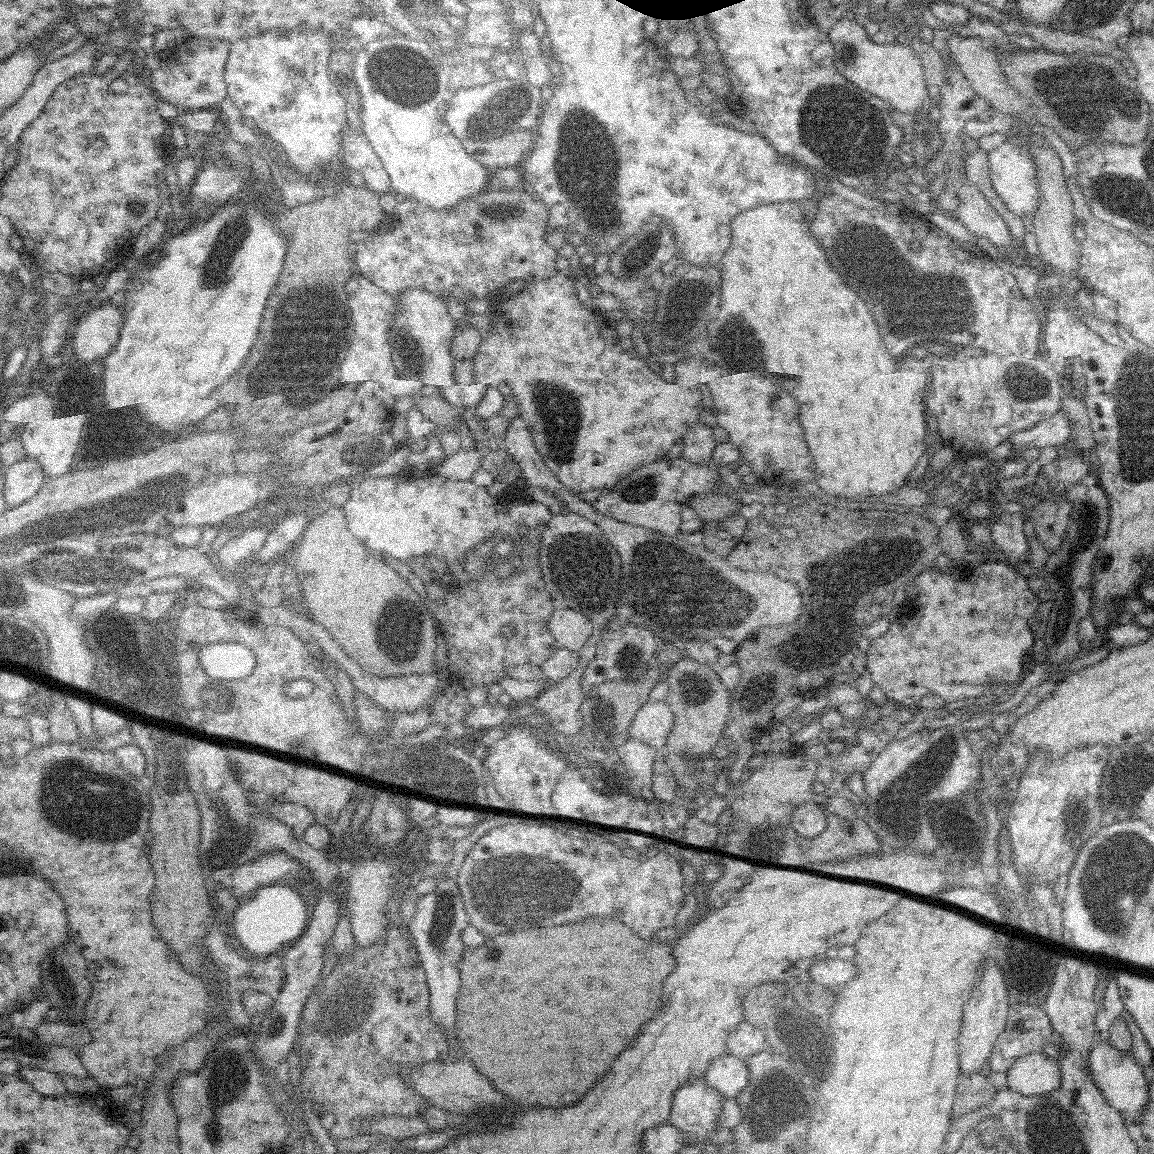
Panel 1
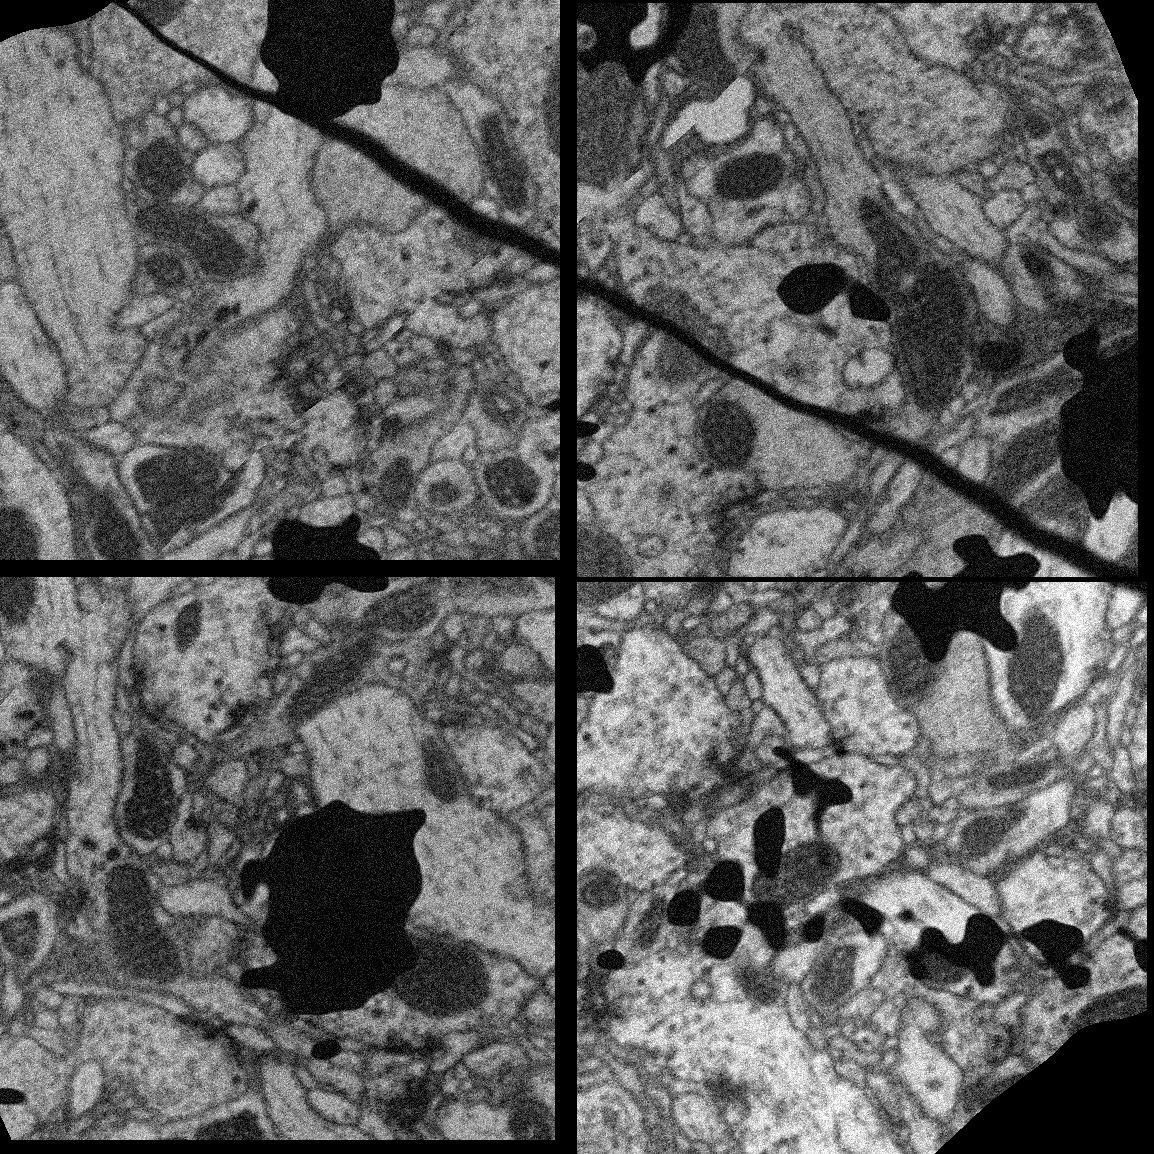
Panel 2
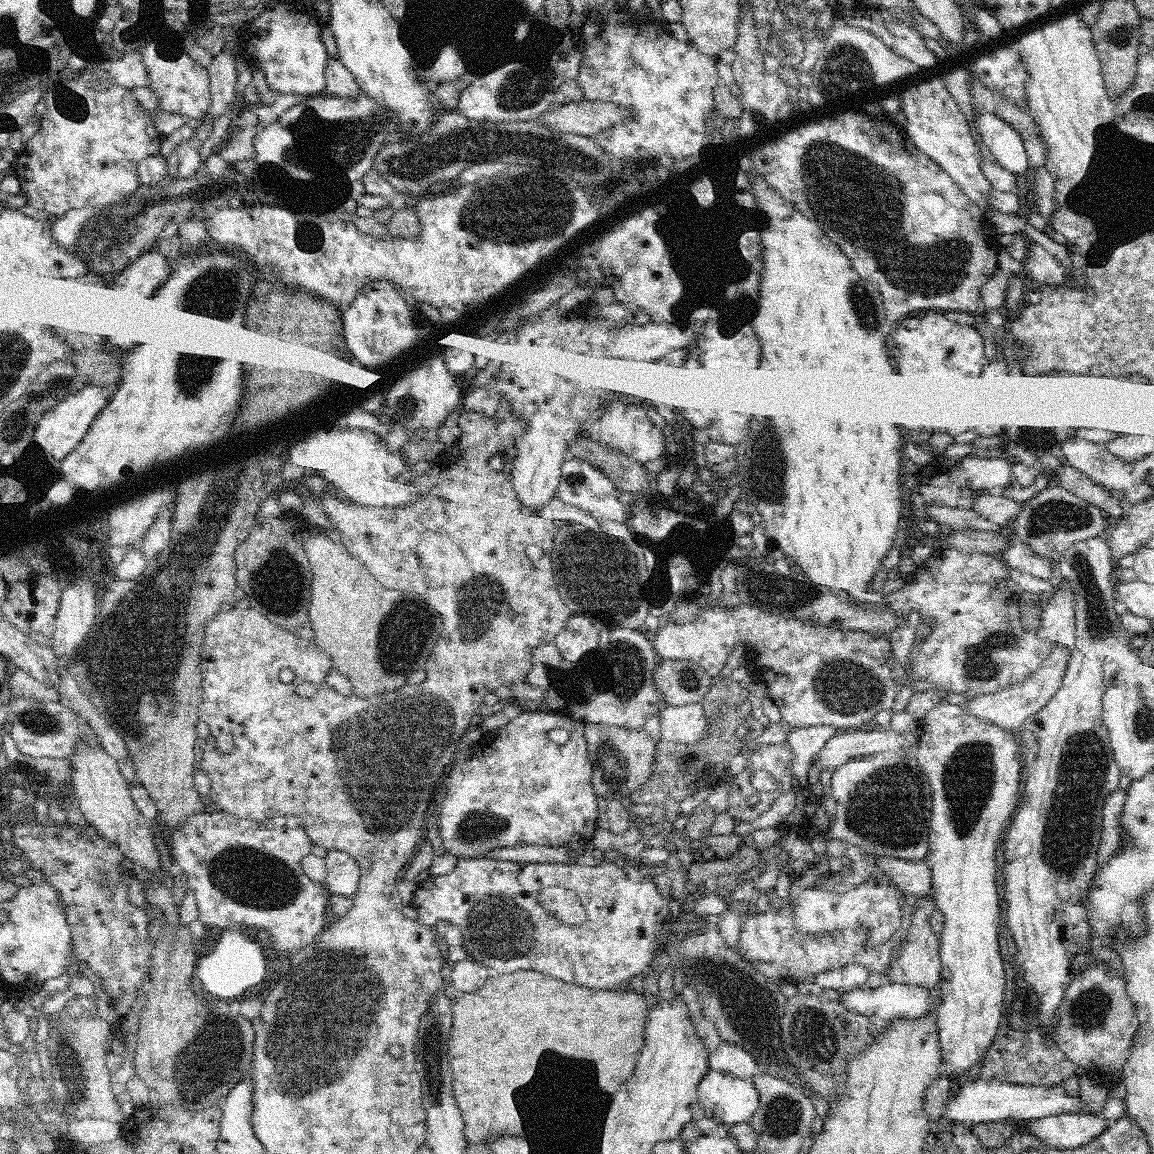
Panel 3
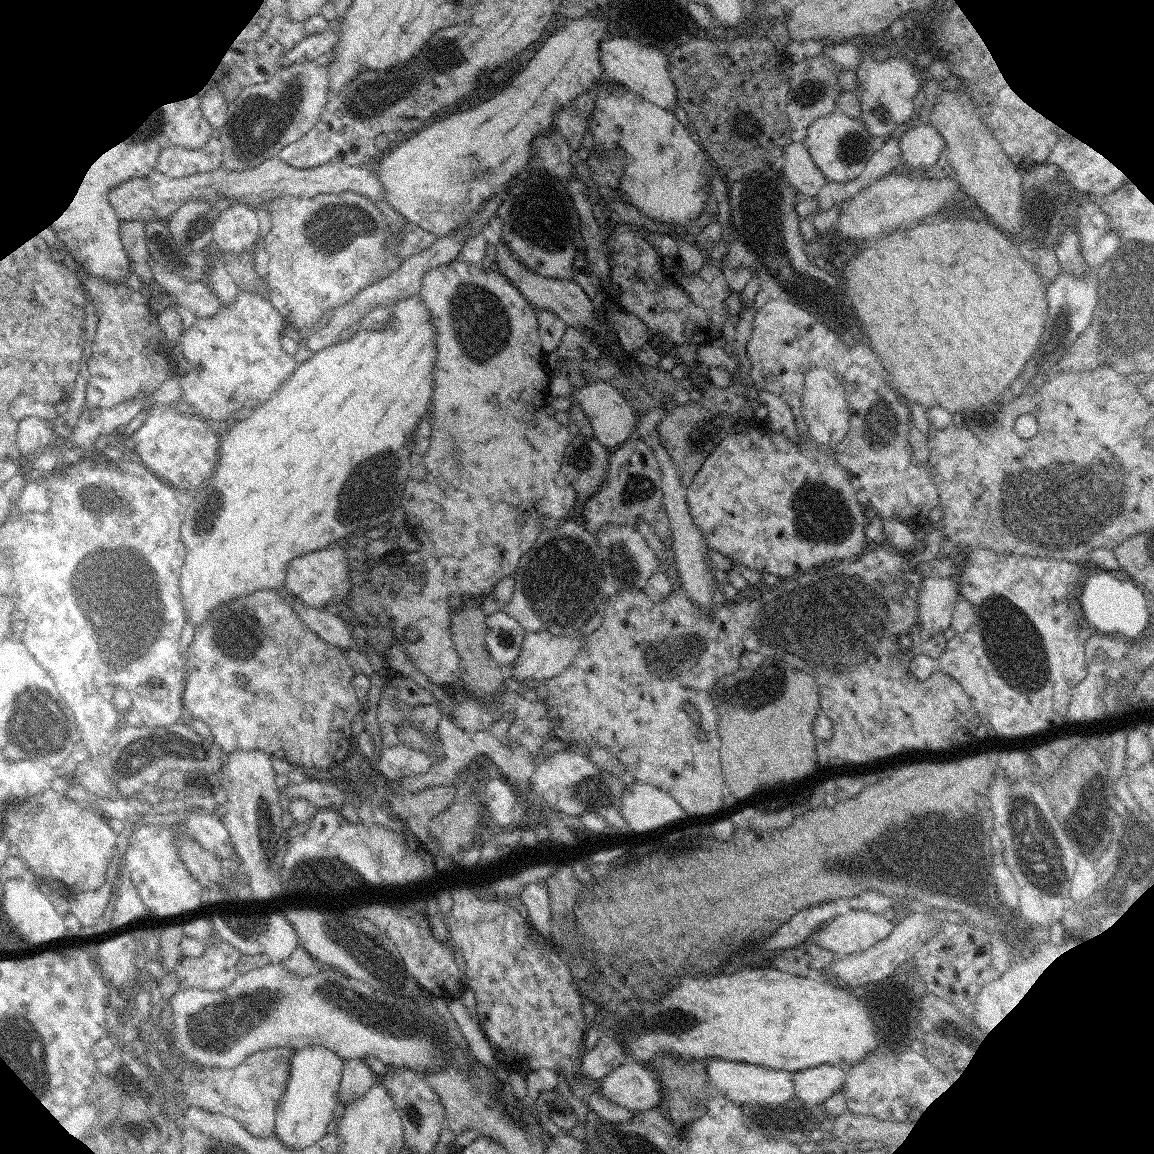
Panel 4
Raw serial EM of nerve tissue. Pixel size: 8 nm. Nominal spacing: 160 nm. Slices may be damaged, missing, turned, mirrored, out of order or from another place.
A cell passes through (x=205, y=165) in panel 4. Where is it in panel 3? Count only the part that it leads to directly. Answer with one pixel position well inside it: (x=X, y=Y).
(x=1153, y=566)

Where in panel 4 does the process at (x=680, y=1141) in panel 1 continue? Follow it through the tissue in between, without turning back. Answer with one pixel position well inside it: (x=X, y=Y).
(x=922, y=145)

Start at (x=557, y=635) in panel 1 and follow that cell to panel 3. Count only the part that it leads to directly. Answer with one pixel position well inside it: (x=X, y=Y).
(x=580, y=638)

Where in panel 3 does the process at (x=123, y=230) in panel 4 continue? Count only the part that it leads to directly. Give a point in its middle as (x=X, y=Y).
(x=1074, y=481)

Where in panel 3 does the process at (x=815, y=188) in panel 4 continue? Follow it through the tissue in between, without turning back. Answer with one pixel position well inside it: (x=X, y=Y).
(x=730, y=1058)

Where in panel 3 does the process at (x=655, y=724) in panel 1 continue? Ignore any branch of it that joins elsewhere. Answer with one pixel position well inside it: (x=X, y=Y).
(x=685, y=724)

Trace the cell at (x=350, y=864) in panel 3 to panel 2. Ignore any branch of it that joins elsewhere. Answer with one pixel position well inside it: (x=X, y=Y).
(x=650, y=211)

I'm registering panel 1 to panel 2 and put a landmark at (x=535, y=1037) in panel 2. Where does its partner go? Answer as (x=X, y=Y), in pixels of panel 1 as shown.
(x=799, y=150)

